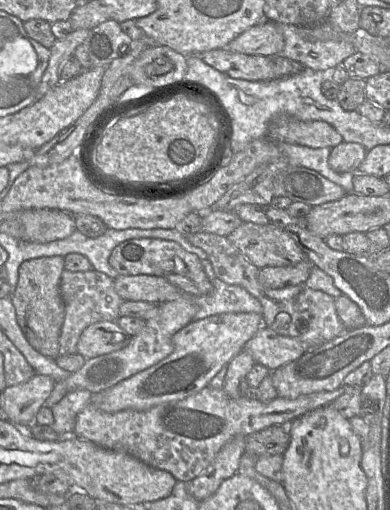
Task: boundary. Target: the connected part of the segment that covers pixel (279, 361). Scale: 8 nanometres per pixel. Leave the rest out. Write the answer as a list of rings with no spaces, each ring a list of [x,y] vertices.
[[[263,326],[245,345],[245,350],[257,364],[274,371],[301,357],[311,344],[296,338],[283,336]]]

